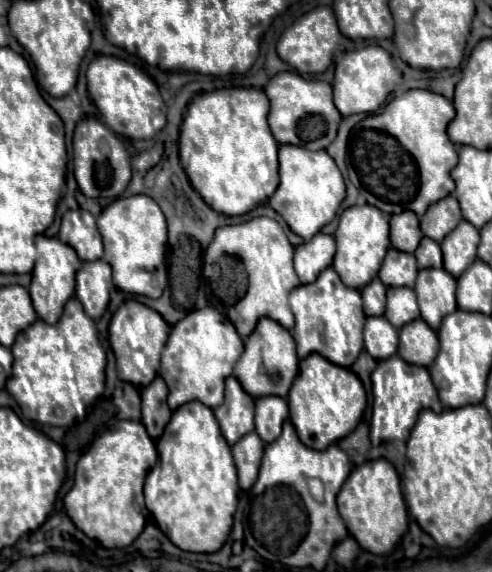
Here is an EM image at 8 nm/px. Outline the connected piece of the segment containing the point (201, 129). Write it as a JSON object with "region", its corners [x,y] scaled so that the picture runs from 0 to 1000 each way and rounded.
{"region":[[[472,152],[443,156],[427,163],[402,163],[374,201],[366,222],[366,285],[390,320],[390,327],[407,337],[411,348],[443,372],[455,376],[496,376],[512,369],[520,358],[541,355],[549,341],[565,327],[565,250],[553,240],[545,215],[545,170],[533,156],[516,152]]]}

